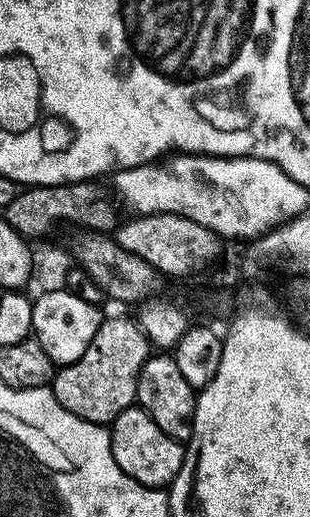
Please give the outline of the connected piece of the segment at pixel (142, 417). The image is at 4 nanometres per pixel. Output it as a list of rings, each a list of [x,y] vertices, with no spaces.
[[[138,404],[126,407],[110,423],[110,429],[112,455],[114,460],[118,460],[118,468],[122,468],[126,476],[138,480],[138,484],[143,486],[171,487],[184,463],[185,447],[181,443],[166,436],[166,432],[162,432],[162,428],[158,428],[158,424],[154,424],[151,416]]]

